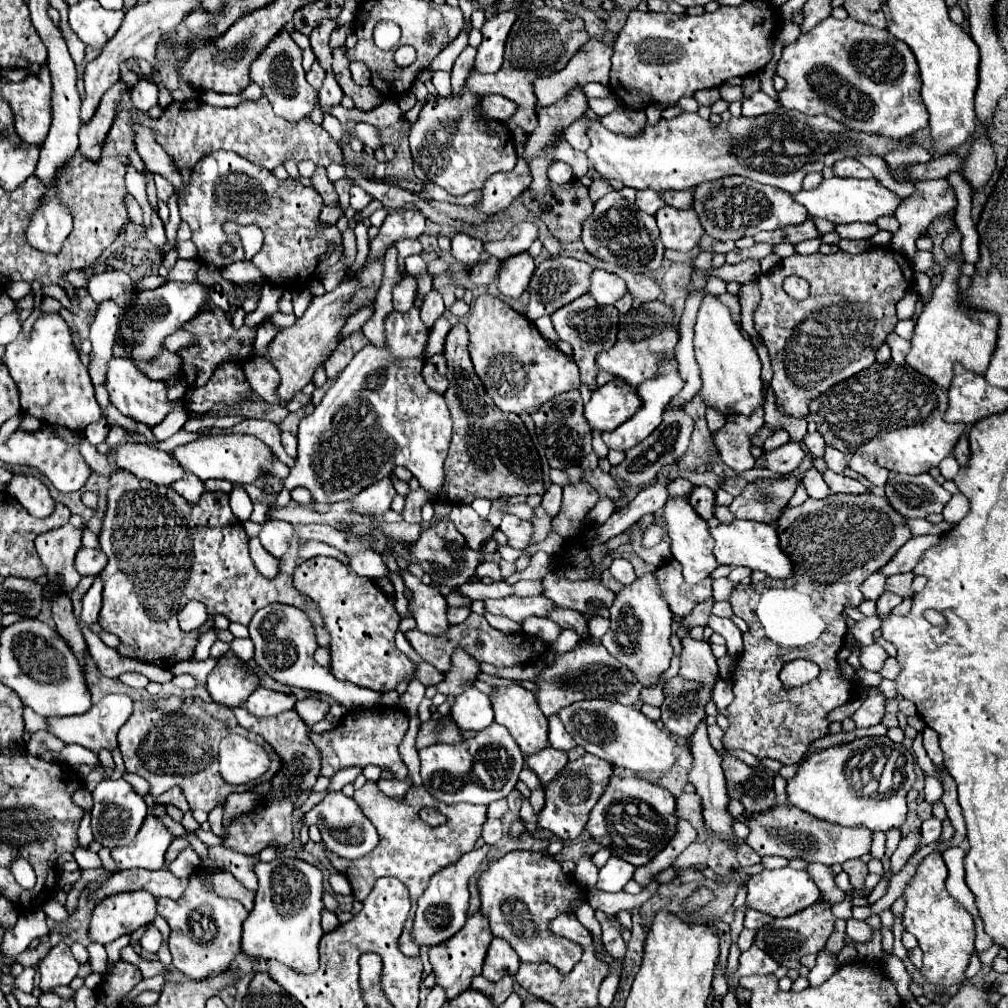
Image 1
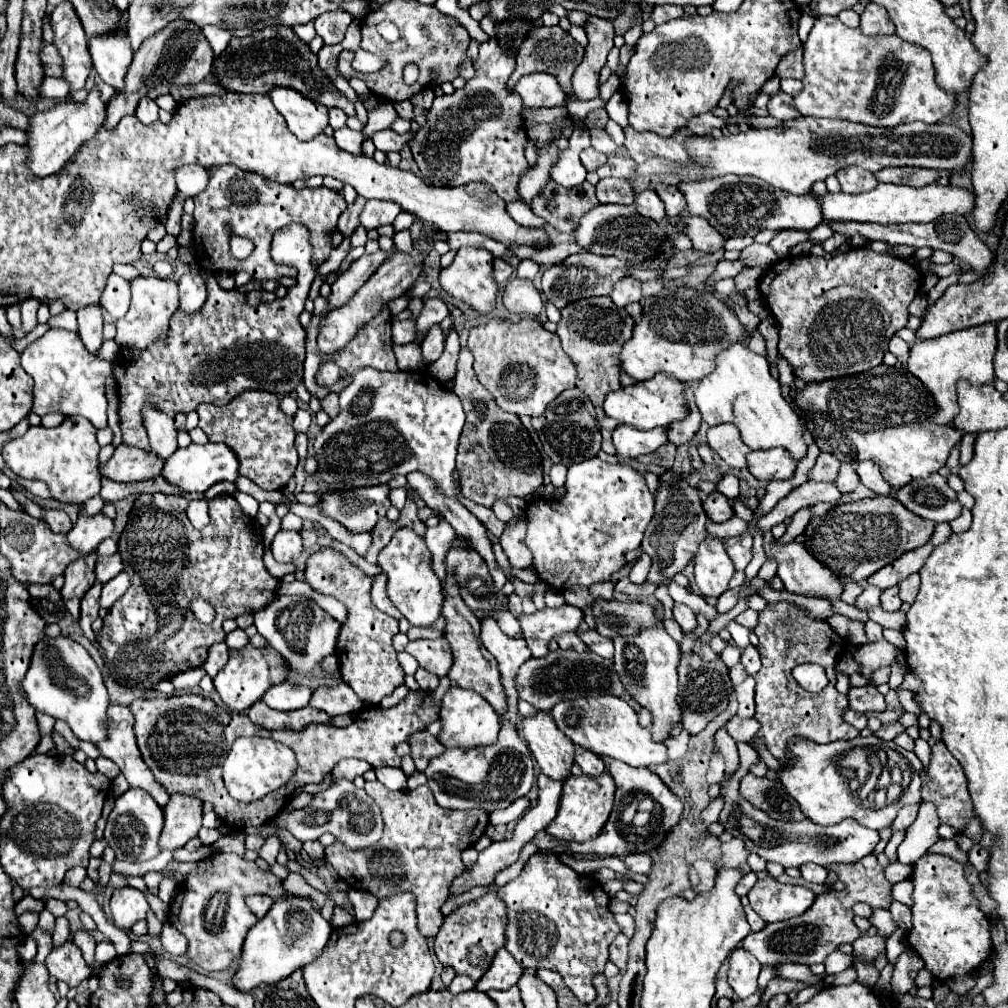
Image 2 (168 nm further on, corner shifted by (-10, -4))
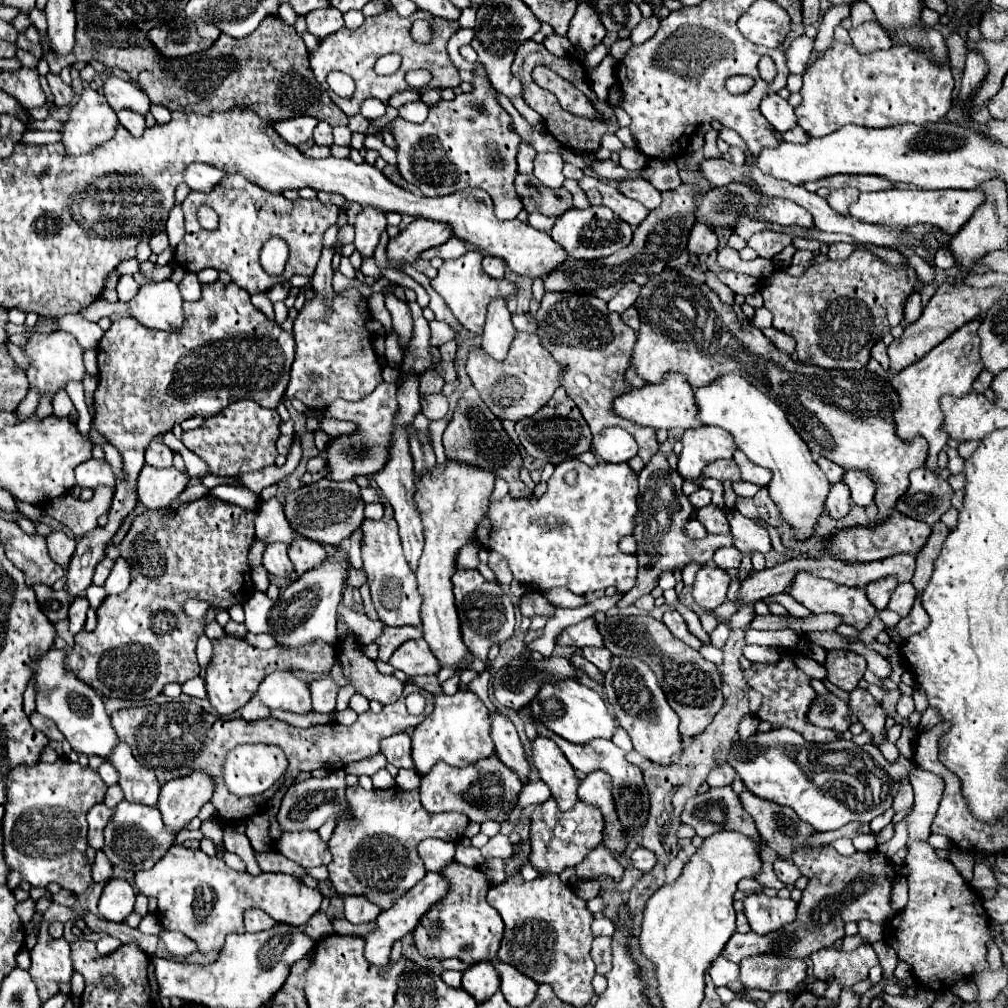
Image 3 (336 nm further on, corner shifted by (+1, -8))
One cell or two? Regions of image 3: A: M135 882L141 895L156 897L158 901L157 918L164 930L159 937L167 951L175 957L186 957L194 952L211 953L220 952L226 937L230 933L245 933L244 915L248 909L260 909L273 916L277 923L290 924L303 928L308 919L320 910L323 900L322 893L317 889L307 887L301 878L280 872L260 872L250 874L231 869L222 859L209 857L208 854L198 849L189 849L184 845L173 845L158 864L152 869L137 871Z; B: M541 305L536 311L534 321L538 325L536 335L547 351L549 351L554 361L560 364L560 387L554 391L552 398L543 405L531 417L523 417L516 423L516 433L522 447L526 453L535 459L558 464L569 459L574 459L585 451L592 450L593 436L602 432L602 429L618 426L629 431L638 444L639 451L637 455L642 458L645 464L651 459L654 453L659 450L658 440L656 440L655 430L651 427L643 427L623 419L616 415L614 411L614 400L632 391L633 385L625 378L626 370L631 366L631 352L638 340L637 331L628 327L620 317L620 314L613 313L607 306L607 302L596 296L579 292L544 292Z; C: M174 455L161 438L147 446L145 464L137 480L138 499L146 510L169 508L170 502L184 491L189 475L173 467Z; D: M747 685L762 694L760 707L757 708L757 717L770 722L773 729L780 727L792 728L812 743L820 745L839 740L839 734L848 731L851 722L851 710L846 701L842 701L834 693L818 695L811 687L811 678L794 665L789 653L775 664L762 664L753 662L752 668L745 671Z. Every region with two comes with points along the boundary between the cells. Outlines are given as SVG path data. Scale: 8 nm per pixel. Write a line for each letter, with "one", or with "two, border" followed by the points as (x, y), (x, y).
A: two, border (164, 930), (181, 932), (194, 942), (197, 951)
B: two, border (561, 386), (567, 396), (577, 406), (593, 435)
C: two, border (145, 464), (154, 467), (172, 466)
D: two, border (816, 693), (807, 708), (806, 719), (815, 726), (835, 730), (838, 734)

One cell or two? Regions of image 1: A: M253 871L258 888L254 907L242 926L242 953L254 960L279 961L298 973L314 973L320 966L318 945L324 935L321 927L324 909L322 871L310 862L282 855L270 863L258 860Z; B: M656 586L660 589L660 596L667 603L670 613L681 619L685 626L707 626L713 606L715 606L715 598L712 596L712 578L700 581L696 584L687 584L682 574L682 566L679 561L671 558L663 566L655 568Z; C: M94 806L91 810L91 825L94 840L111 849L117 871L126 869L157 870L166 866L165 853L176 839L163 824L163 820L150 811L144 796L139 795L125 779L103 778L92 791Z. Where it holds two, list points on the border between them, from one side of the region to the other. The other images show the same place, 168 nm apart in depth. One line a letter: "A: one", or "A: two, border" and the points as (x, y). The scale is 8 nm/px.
A: one
B: two, border (711, 596), (709, 595), (704, 600), (701, 600), (687, 614), (680, 618)
C: two, border (151, 811), (142, 820), (137, 834), (128, 844), (111, 850)

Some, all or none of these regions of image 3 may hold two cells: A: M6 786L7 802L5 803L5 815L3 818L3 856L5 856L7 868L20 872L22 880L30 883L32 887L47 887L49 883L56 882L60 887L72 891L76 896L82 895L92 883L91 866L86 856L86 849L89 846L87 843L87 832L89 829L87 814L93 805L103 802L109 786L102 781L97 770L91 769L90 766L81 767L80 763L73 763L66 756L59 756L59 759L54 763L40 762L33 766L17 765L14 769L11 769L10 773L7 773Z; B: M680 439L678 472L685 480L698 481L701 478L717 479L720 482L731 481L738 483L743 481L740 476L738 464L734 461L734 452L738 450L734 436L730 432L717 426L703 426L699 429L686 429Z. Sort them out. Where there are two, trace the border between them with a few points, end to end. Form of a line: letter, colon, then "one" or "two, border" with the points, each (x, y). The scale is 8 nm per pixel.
A: one
B: two, border (732, 459), (721, 458), (712, 460), (701, 471), (701, 477)

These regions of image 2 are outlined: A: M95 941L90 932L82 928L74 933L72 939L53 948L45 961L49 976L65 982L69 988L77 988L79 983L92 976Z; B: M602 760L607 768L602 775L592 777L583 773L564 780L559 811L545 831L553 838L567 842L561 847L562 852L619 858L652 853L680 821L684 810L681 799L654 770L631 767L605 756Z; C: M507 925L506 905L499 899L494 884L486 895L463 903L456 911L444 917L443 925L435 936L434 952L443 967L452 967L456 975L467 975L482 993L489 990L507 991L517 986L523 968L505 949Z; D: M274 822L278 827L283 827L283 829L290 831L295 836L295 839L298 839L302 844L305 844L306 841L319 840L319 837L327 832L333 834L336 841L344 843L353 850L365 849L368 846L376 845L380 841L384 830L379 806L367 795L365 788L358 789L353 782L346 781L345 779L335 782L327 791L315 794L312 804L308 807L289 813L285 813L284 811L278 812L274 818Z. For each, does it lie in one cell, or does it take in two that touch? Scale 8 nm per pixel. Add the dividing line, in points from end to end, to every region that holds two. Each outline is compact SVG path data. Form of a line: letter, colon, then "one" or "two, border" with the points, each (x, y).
A: two, border (71, 939), (80, 950), (84, 961), (91, 968)
B: two, border (607, 769), (615, 789), (606, 821), (596, 836), (582, 842), (567, 842)
C: two, border (504, 946), (496, 951), (488, 968), (477, 983)
D: one

